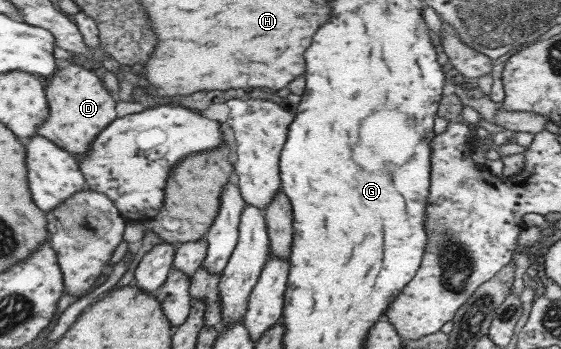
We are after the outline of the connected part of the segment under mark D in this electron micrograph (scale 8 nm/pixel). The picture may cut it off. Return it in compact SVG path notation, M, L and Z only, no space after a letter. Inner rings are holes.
M78 63L60 64L43 90L48 117L44 124L38 125L36 133L73 155L86 155L94 137L116 118L114 96L96 75Z

